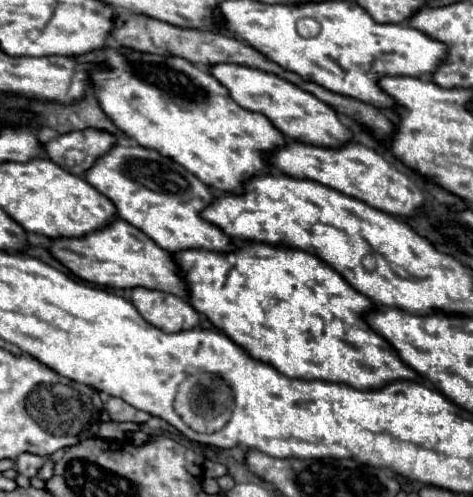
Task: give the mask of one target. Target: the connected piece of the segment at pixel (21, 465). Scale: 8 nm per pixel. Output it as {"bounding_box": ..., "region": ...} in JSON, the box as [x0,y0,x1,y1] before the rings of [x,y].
{"bounding_box":[16,453,44,479],"region":[[[24,453],[24,455],[20,455],[20,457],[16,459],[16,471],[18,471],[20,475],[26,475],[28,479],[32,479],[32,477],[38,473],[38,469],[42,467],[42,463],[44,463],[44,457]]]}

